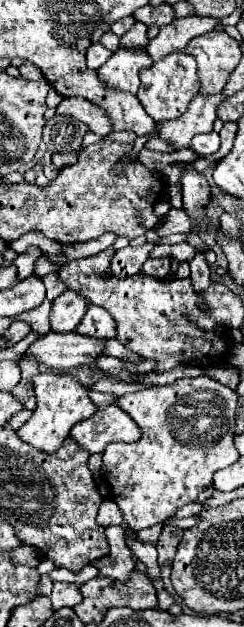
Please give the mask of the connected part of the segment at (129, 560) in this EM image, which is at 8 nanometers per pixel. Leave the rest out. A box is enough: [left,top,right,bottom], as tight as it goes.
[90,526,136,582]

